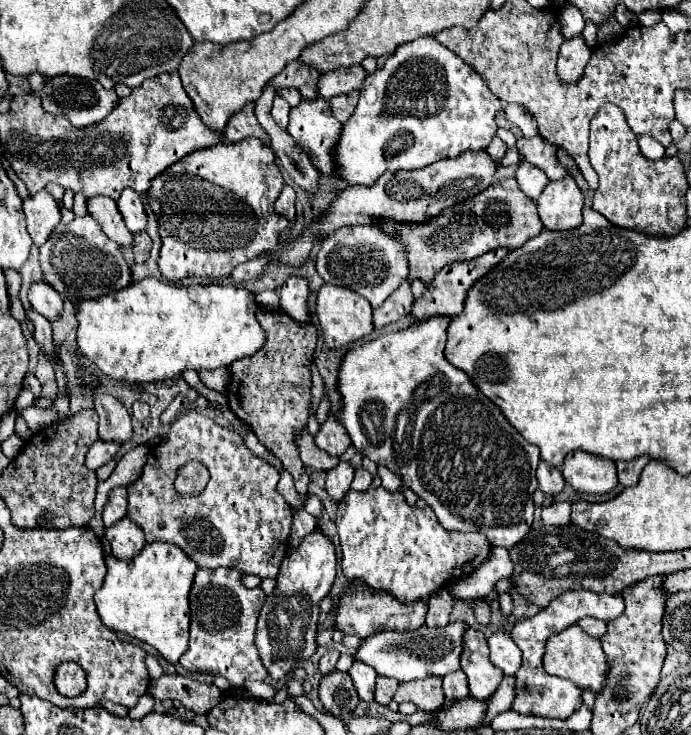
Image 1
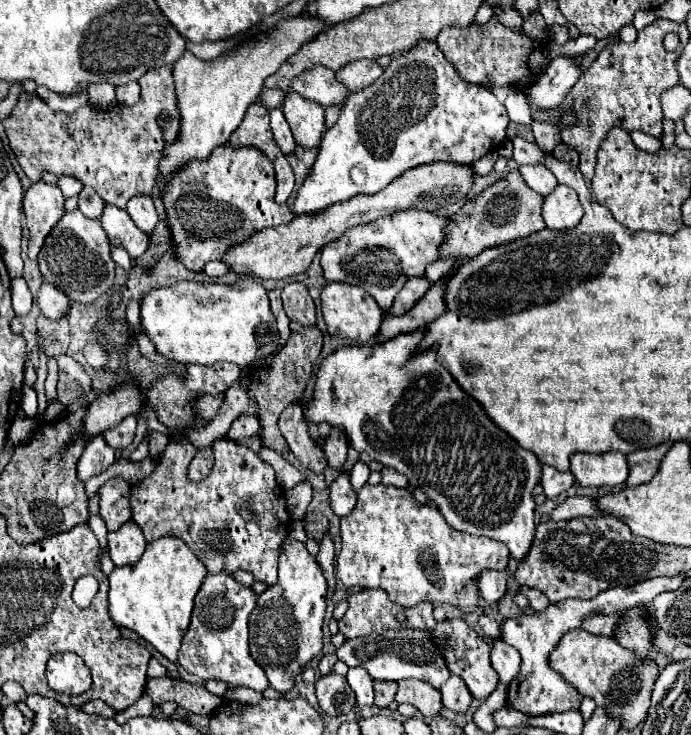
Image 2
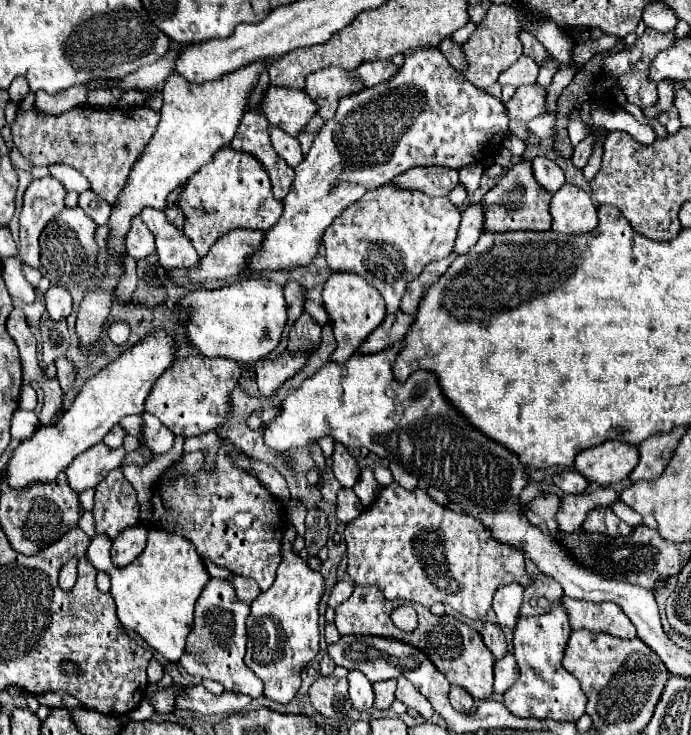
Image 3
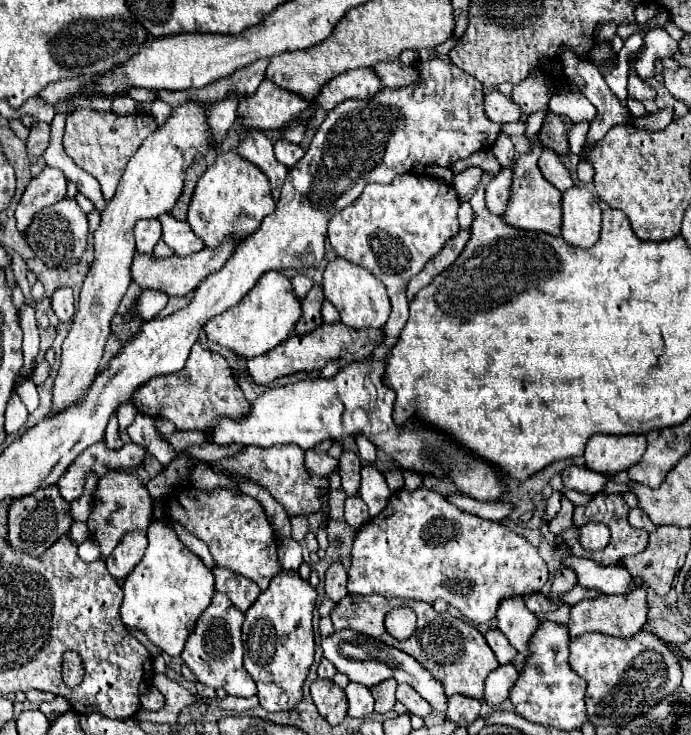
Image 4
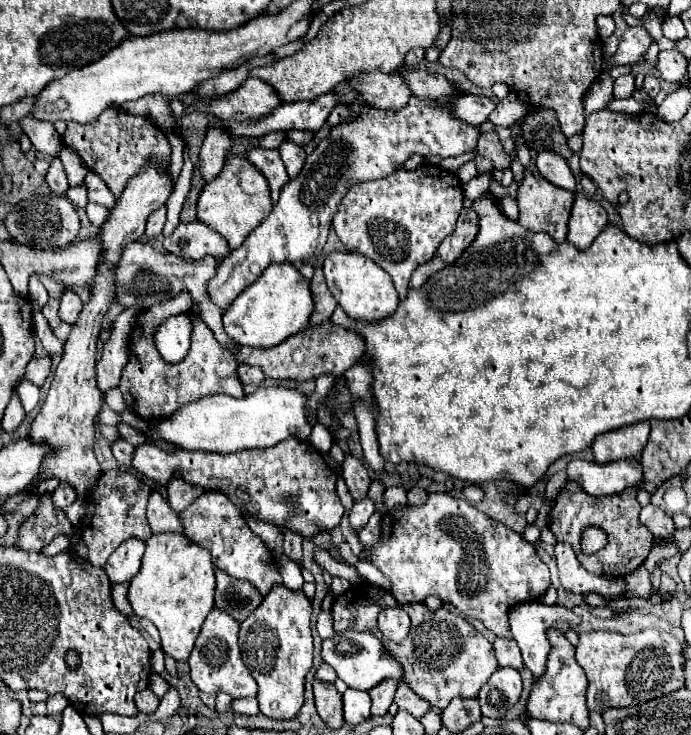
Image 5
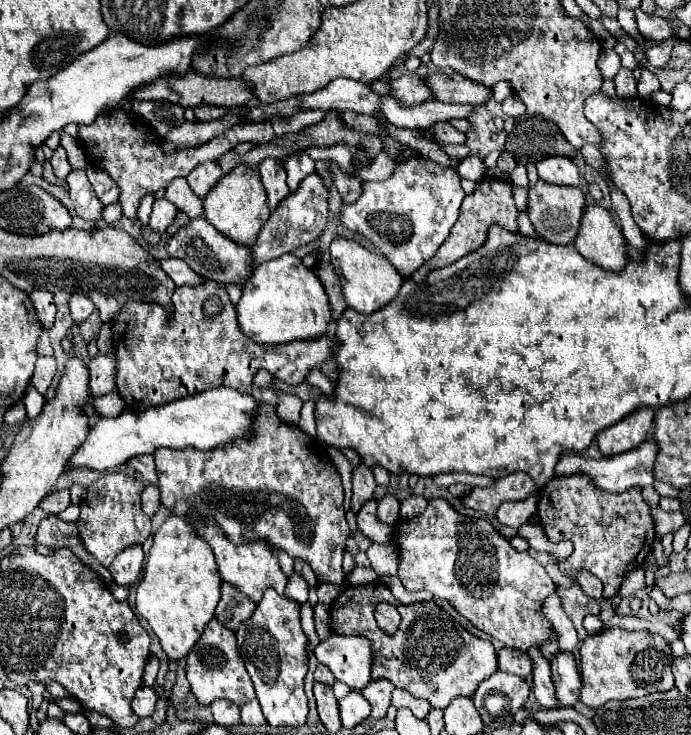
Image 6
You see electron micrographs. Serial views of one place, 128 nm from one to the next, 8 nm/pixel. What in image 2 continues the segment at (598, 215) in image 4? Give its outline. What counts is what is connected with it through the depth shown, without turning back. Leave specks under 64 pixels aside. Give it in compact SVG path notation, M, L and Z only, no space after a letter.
M558 184L554 192L544 198L542 218L552 230L574 228L582 220L582 214L584 210L578 200L578 194L570 186Z

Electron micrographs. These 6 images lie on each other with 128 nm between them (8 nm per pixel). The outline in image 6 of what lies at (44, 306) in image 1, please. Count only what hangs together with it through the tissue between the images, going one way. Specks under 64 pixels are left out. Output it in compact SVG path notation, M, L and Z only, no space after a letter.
M72 294L72 298L70 298L70 312L72 312L74 322L84 322L94 310L96 310L96 306L92 304L92 300L88 300L88 296Z

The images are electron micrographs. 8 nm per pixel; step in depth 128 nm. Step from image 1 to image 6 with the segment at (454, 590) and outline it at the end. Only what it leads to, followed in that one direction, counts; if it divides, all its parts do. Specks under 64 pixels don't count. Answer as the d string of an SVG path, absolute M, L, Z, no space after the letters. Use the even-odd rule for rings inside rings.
M588 614L588 616L584 618L584 628L586 628L586 632L588 632L588 634L598 634L598 632L602 632L604 624L602 624L602 620L600 620L598 616ZM532 648L528 650L528 654L534 660L534 694L536 700L540 702L540 706L544 708L558 708L560 704L556 704L556 696L554 696L554 684L550 678L550 664L544 660L540 648Z

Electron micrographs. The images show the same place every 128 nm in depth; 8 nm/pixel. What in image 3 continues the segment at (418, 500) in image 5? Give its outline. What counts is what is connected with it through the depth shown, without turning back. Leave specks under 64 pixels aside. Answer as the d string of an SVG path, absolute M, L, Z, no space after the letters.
M390 464L390 470L392 470L392 474L394 474L394 480L396 480L402 488L406 488L406 490L414 490L414 488L416 488L416 484L418 484L416 476L412 476L410 472L406 472L400 464Z

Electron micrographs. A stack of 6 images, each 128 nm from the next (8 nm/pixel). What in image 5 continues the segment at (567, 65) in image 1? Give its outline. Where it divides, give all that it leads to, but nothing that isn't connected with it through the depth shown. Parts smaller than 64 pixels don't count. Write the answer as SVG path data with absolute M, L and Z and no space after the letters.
M462 94L450 104L452 116L466 120L472 126L478 126L488 120L488 114L496 108L496 104L486 96L474 96L474 94Z

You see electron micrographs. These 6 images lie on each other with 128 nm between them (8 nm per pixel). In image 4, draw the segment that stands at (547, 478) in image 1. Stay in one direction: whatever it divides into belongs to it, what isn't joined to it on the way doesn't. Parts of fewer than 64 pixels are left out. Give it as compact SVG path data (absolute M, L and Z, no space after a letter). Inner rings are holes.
M568 466L564 472L562 472L562 480L568 488L576 490L576 492L582 492L582 494L598 494L606 488L608 484L608 476L600 476L598 472L590 472L590 468L586 466ZM552 494L548 500L546 500L546 512L542 516L544 524L550 524L550 520L558 514L558 508L560 508L560 494Z

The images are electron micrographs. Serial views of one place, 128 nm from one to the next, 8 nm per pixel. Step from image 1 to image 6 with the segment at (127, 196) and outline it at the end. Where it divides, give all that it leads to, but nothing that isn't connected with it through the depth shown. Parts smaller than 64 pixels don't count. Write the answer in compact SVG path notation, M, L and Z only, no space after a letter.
M196 218L190 224L186 224L184 228L180 228L176 236L172 236L170 242L166 244L166 250L172 258L184 260L198 274L202 274L208 280L220 282L220 284L240 284L242 280L246 280L252 274L252 258L248 256L248 248L220 234L204 218Z

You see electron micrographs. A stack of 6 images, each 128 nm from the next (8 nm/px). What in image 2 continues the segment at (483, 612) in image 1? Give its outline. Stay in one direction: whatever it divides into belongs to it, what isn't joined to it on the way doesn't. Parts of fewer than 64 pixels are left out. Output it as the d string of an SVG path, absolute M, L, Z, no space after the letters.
M482 614L482 616L480 616L480 628L484 630L484 634L486 634L492 642L500 636L500 626L498 626L498 622L496 622L494 618L486 616L486 614Z

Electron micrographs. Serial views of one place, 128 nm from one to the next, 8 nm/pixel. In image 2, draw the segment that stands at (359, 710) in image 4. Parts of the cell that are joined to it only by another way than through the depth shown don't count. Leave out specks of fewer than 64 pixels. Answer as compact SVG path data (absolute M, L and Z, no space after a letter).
M360 666L350 668L346 674L346 680L350 684L350 688L356 694L356 702L360 706L364 704L374 704L374 692L372 692L372 678L368 676L368 672Z

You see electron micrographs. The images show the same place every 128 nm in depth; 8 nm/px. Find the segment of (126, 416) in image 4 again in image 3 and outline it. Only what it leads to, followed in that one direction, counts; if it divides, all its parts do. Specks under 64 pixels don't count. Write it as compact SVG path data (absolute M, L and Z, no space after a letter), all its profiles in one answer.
M128 416L128 418L120 420L120 426L124 426L126 434L132 434L132 436L138 436L140 438L140 430L142 430L140 416Z

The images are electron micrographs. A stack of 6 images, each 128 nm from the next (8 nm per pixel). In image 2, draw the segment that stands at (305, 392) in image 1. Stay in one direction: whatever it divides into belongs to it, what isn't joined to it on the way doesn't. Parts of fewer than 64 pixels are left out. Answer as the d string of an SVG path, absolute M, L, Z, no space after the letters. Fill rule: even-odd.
M292 322L290 328L292 328L292 336L290 336L288 344L276 354L274 362L268 368L254 368L252 370L252 386L250 386L250 394L254 396L254 400L260 406L258 418L260 418L260 424L264 428L264 446L274 448L280 454L288 448L288 444L278 430L278 416L288 404L298 402L298 398L302 396L304 386L306 386L310 372L312 372L312 364L320 356L322 338L324 338L324 334L316 326L302 326L302 324ZM302 482L302 484L298 484L298 486L294 486L292 490L286 492L288 514L290 514L290 518L292 518L294 522L304 518L310 500L312 500L312 486L310 486L308 482Z

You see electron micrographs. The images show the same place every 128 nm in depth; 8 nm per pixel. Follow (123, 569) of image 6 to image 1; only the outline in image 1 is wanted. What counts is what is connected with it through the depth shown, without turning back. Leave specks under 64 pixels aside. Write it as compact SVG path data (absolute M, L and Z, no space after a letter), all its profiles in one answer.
M128 516L118 520L112 528L106 528L106 538L118 560L132 560L146 544L144 532Z

